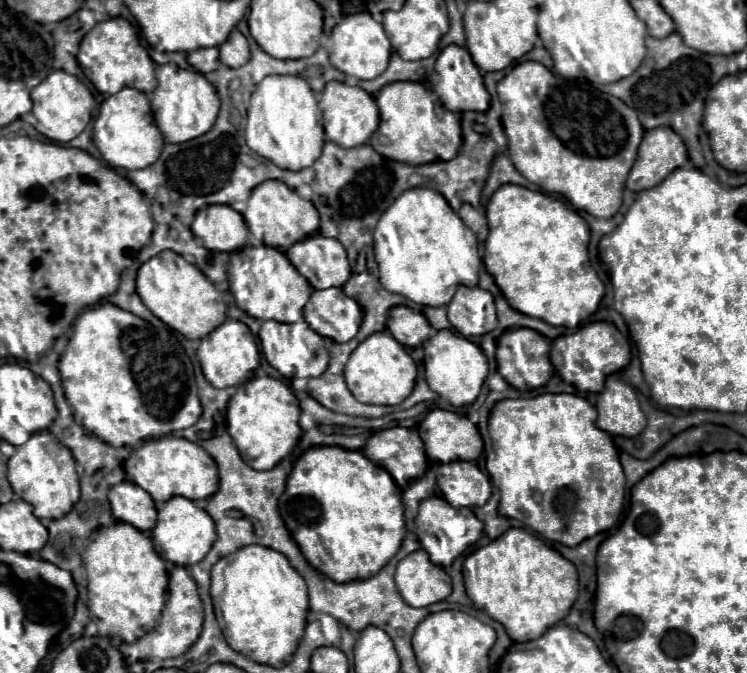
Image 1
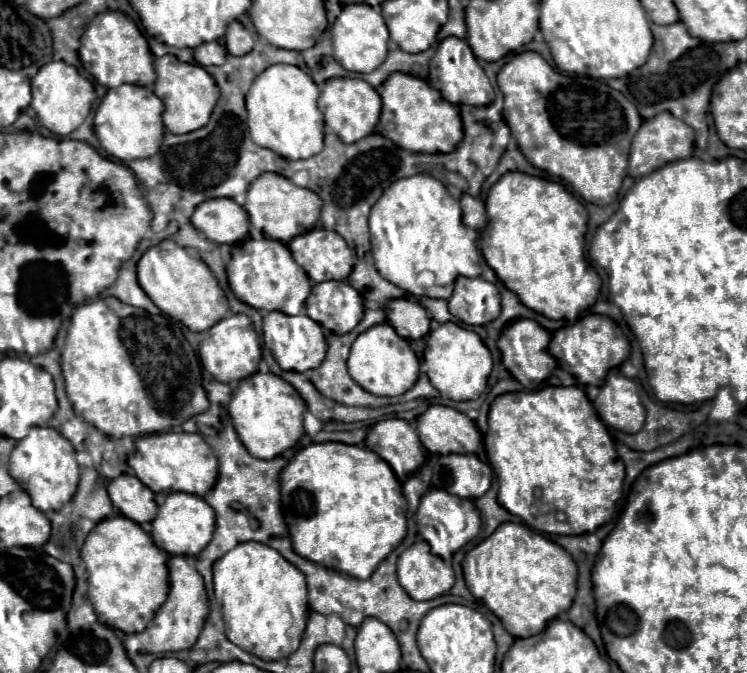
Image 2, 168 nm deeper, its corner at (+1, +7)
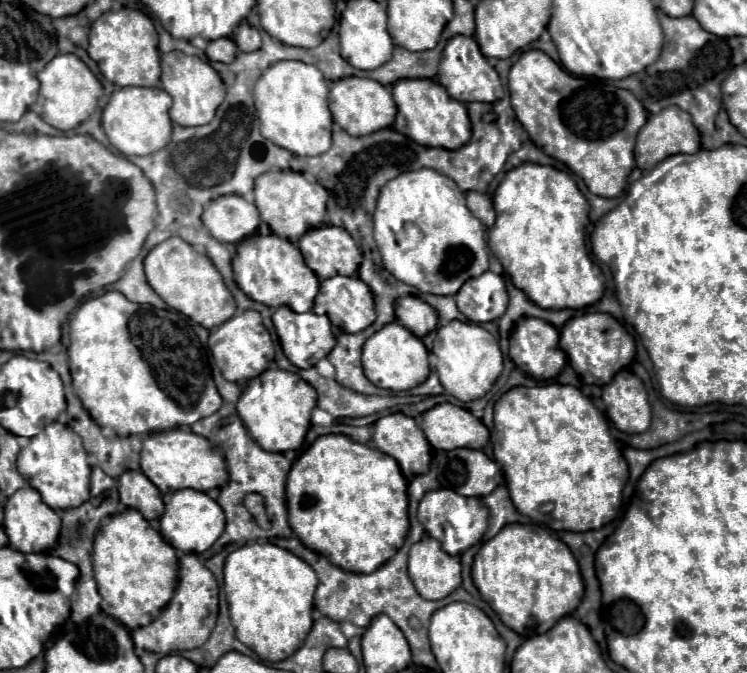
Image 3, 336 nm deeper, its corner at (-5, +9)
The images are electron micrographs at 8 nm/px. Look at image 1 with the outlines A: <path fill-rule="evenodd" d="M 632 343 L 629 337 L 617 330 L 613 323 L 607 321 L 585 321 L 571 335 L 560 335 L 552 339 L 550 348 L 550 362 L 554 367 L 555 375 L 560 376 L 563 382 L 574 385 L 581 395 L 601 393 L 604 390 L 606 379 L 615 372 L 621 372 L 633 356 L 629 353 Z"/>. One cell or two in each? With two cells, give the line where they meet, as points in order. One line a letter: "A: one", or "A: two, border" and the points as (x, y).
A: one

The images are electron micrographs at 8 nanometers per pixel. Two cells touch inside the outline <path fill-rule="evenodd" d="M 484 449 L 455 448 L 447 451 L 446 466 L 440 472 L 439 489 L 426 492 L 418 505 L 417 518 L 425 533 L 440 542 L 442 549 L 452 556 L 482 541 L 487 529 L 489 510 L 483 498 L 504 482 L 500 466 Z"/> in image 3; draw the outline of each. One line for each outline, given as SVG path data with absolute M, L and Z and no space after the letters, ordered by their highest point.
M455 448L447 451L446 466L440 472L441 487L467 497L483 499L504 482L500 466L484 449Z
M444 487L426 492L418 505L417 518L425 528L425 533L440 542L442 549L452 556L482 541L487 529L489 510L483 499L462 496Z

